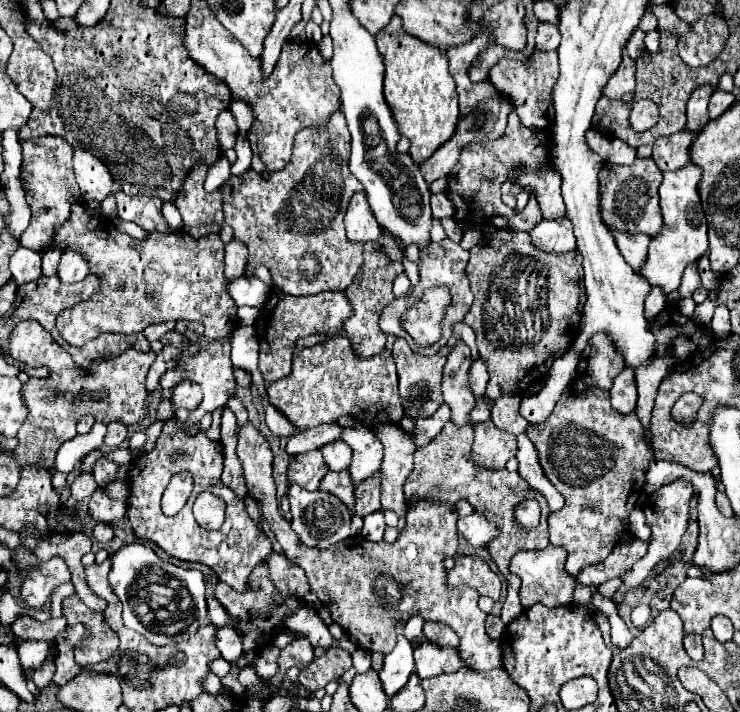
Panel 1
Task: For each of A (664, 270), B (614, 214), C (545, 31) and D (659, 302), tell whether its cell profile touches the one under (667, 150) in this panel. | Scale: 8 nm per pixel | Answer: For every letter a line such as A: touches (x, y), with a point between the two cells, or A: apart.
A: touches (676, 170)
B: touches (655, 164)
C: apart
D: apart

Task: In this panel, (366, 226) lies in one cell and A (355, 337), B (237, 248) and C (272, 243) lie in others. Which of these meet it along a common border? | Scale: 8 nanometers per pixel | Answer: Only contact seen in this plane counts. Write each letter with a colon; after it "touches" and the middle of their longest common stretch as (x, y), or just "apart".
A: touches (378, 240)
B: apart
C: touches (344, 217)

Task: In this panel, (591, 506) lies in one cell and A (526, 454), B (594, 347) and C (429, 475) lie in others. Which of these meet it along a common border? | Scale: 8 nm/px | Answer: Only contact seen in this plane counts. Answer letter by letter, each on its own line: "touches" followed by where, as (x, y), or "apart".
A: touches (546, 475)
B: touches (598, 387)
C: touches (547, 528)

